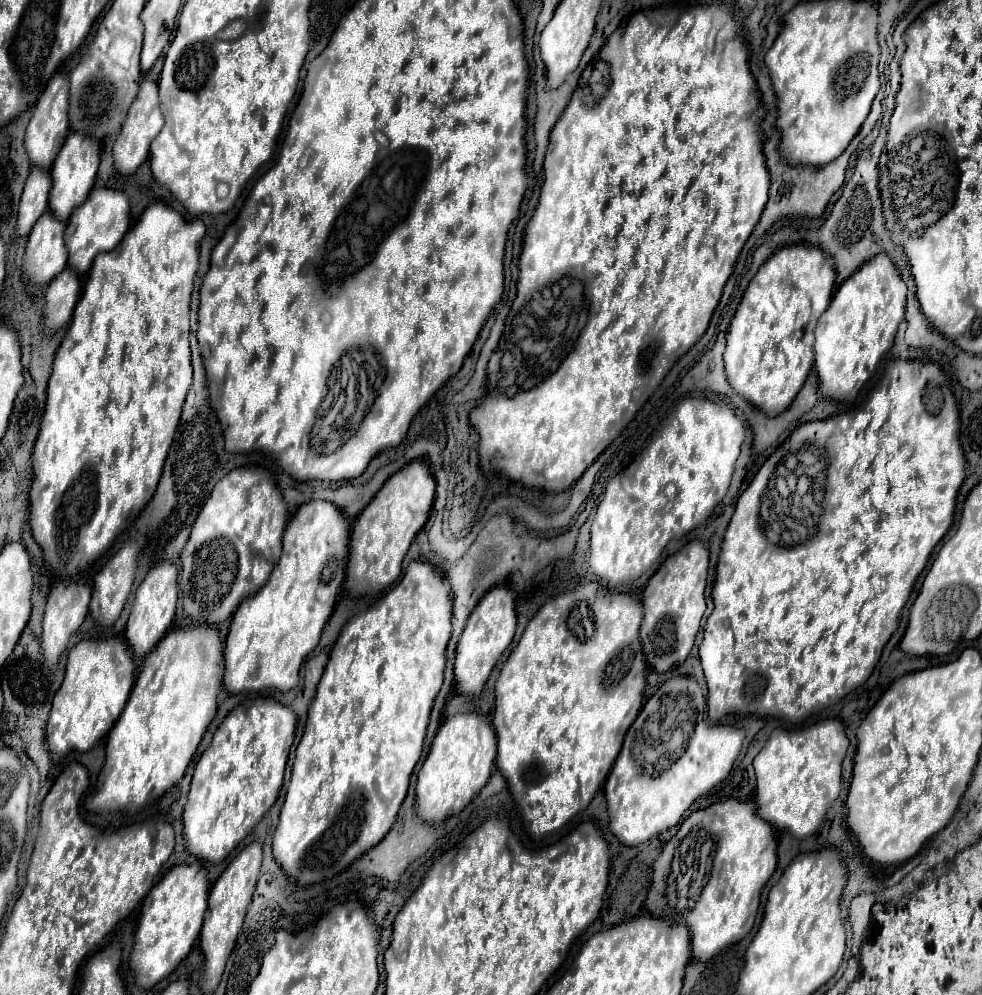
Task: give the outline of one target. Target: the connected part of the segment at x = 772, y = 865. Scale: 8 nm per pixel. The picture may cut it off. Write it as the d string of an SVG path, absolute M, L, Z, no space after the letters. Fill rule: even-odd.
M734 798L716 802L692 812L680 824L678 832L664 844L660 856L652 864L652 886L660 886L660 878L668 874L668 862L672 862L672 854L676 854L676 842L680 842L684 834L692 834L696 826L700 826L700 830L708 830L708 834L716 838L716 854L712 854L712 874L708 874L708 886L704 886L700 902L684 914L684 924L692 932L692 958L704 962L726 946L742 940L752 930L760 906L760 892L776 870L776 838L772 826L756 814L754 802Z

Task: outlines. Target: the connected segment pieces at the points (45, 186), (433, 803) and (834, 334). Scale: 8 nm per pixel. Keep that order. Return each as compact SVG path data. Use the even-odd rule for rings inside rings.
M32 170L18 208L18 222L16 222L16 236L26 238L36 224L36 218L48 210L48 194L52 188L50 174L44 174L44 170Z
M456 714L448 718L430 748L422 770L418 772L416 802L418 818L424 822L444 822L450 816L460 814L472 798L488 782L496 760L496 732L488 716L484 714Z
M878 254L858 268L834 294L816 326L816 372L826 398L850 400L876 372L882 356L892 348L896 330L904 320L906 284L888 254Z

